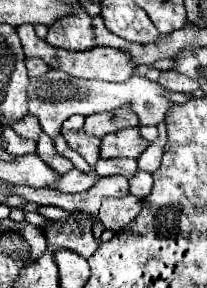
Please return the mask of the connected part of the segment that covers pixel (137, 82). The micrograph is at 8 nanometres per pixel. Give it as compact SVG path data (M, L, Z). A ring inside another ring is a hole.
M55 70L55 76L49 72L43 78L29 78L27 96L29 96L29 114L33 114L43 132L51 138L57 138L61 134L63 122L73 114L91 116L95 112L107 112L115 110L123 104L131 104L133 112L139 116L141 126L153 126L159 124L171 102L163 96L165 88L161 88L157 82L151 82L143 76L131 76L129 82L101 82L101 80L79 80L73 76L67 76L63 70Z

